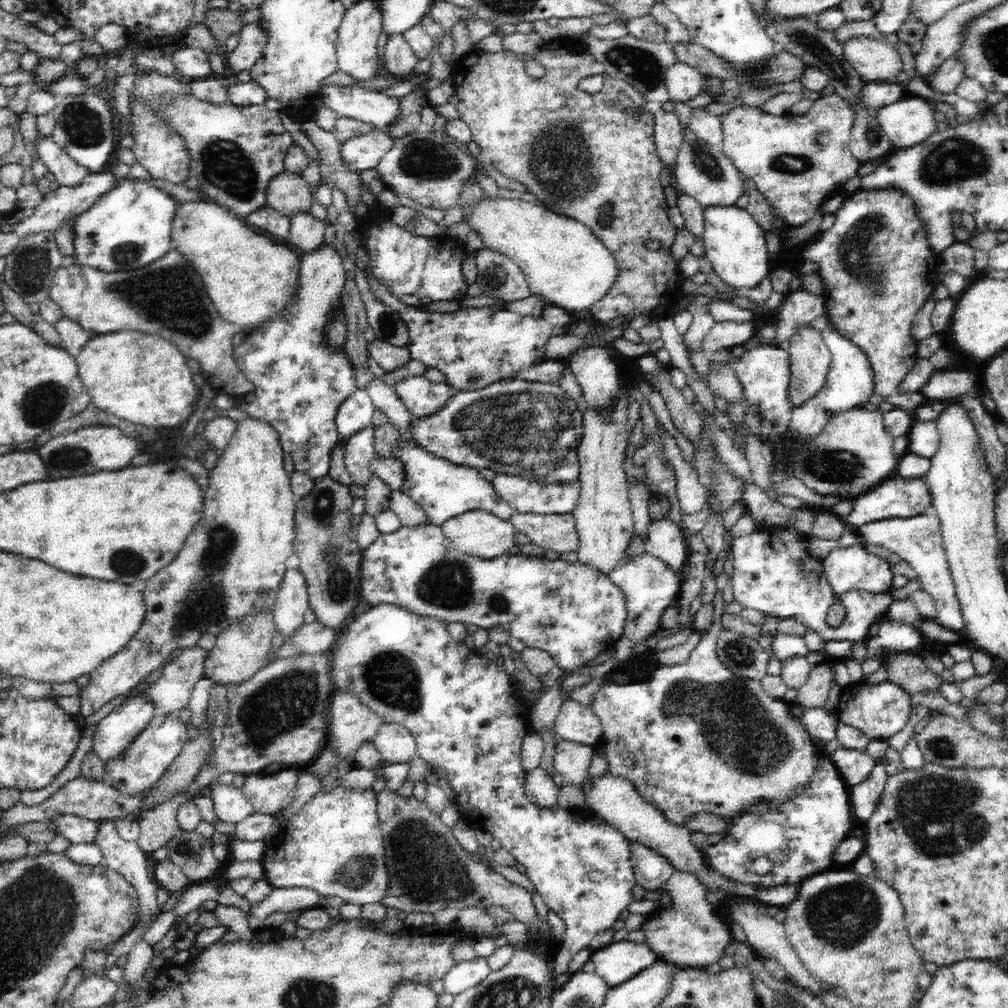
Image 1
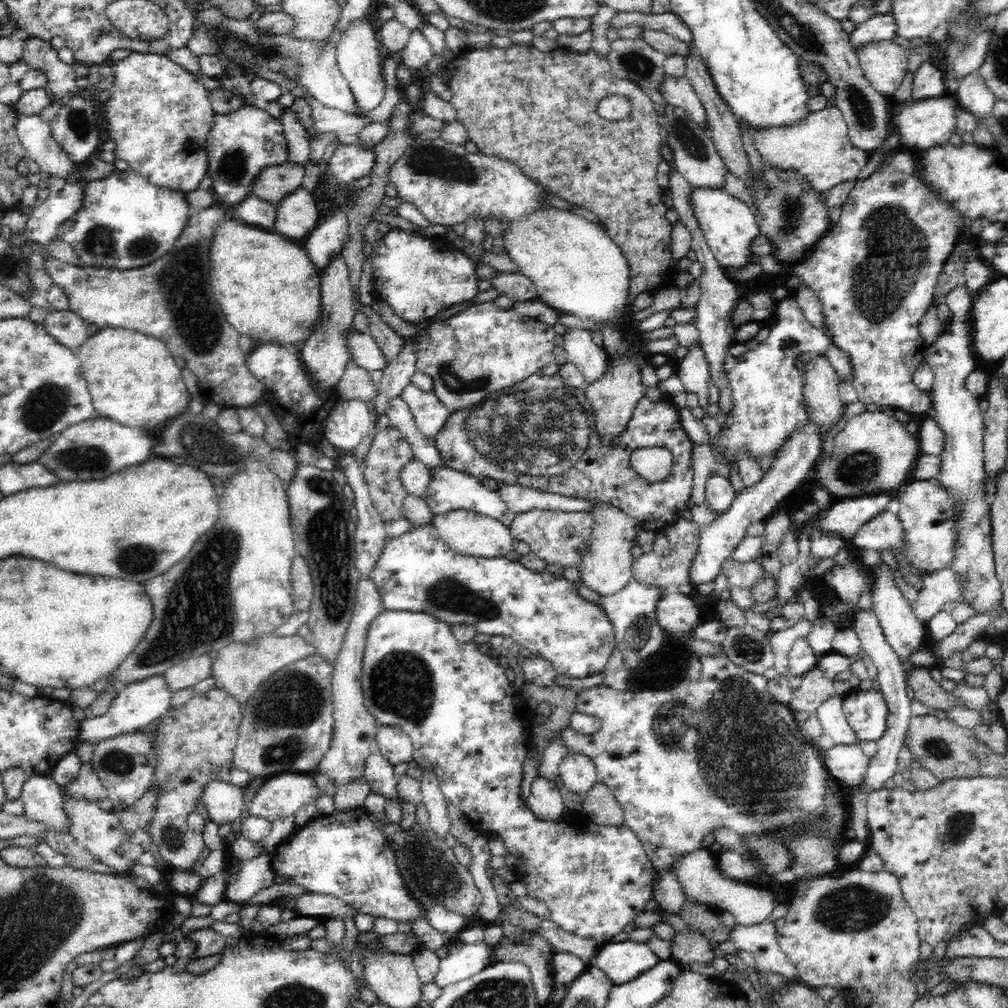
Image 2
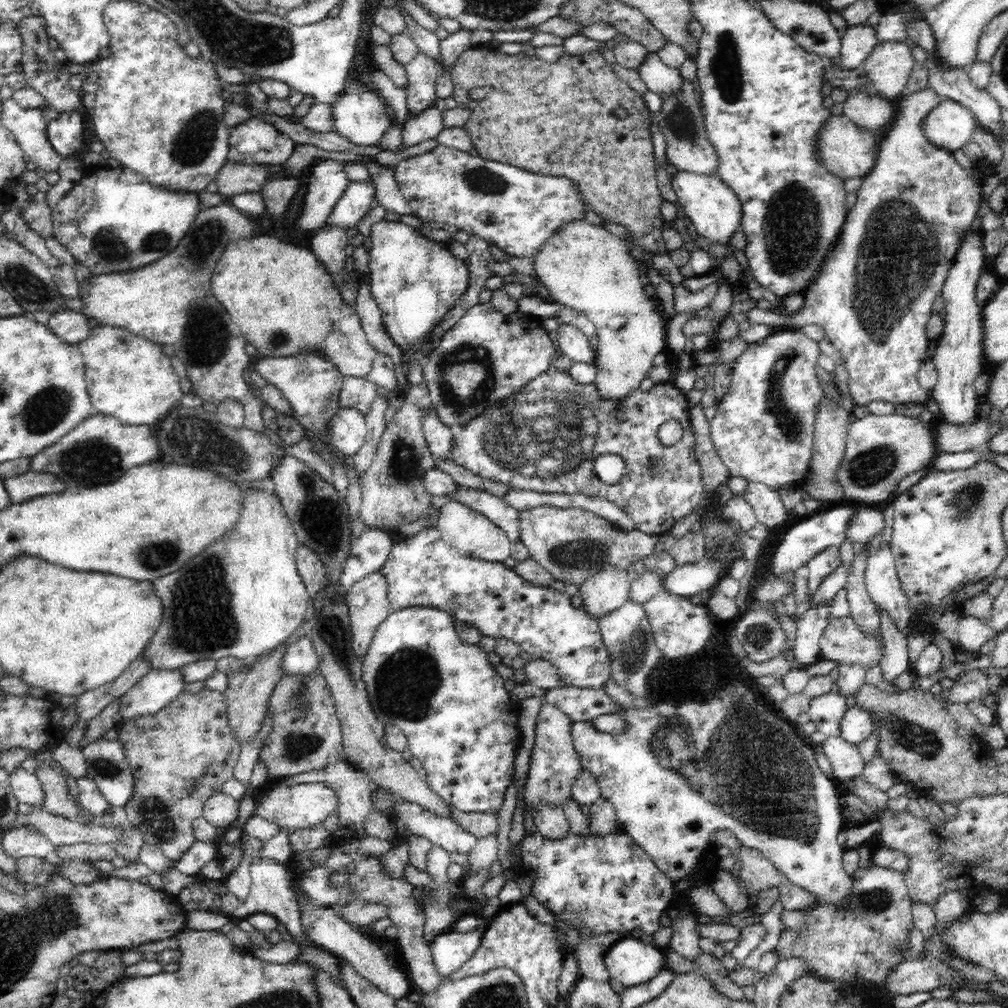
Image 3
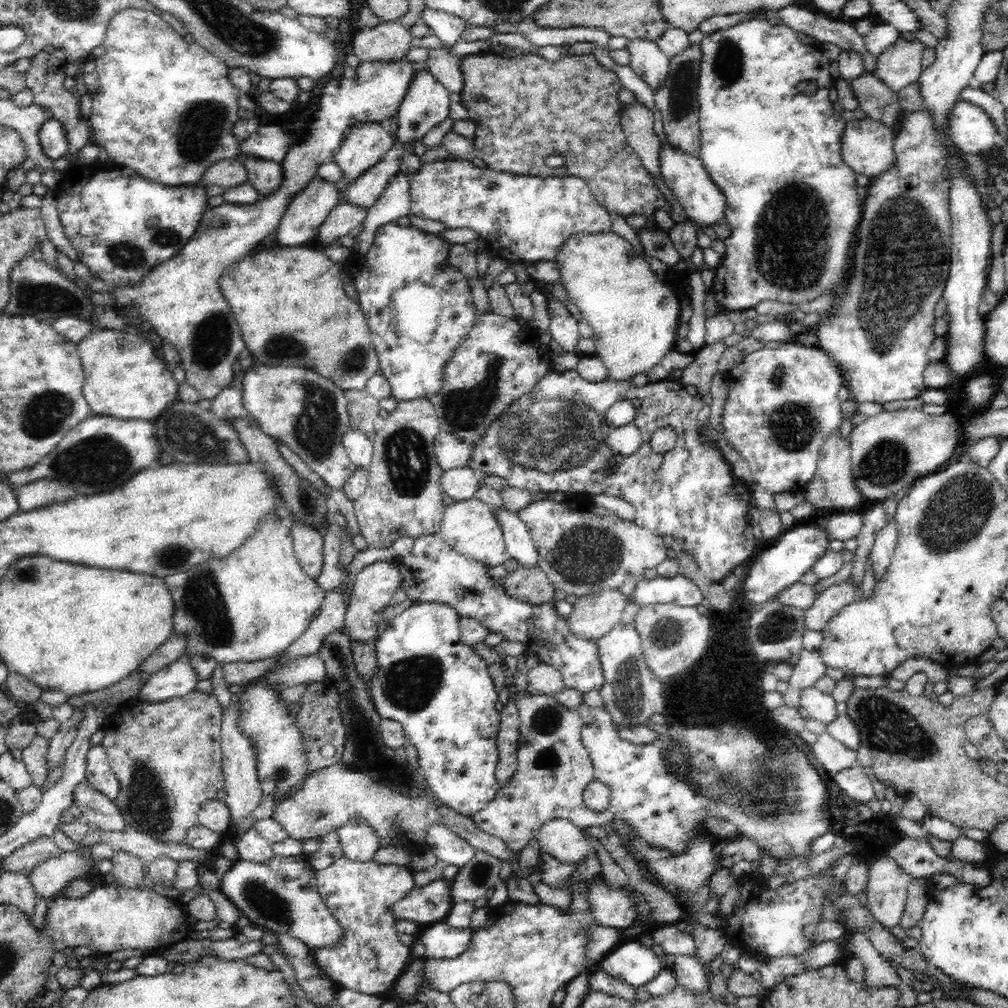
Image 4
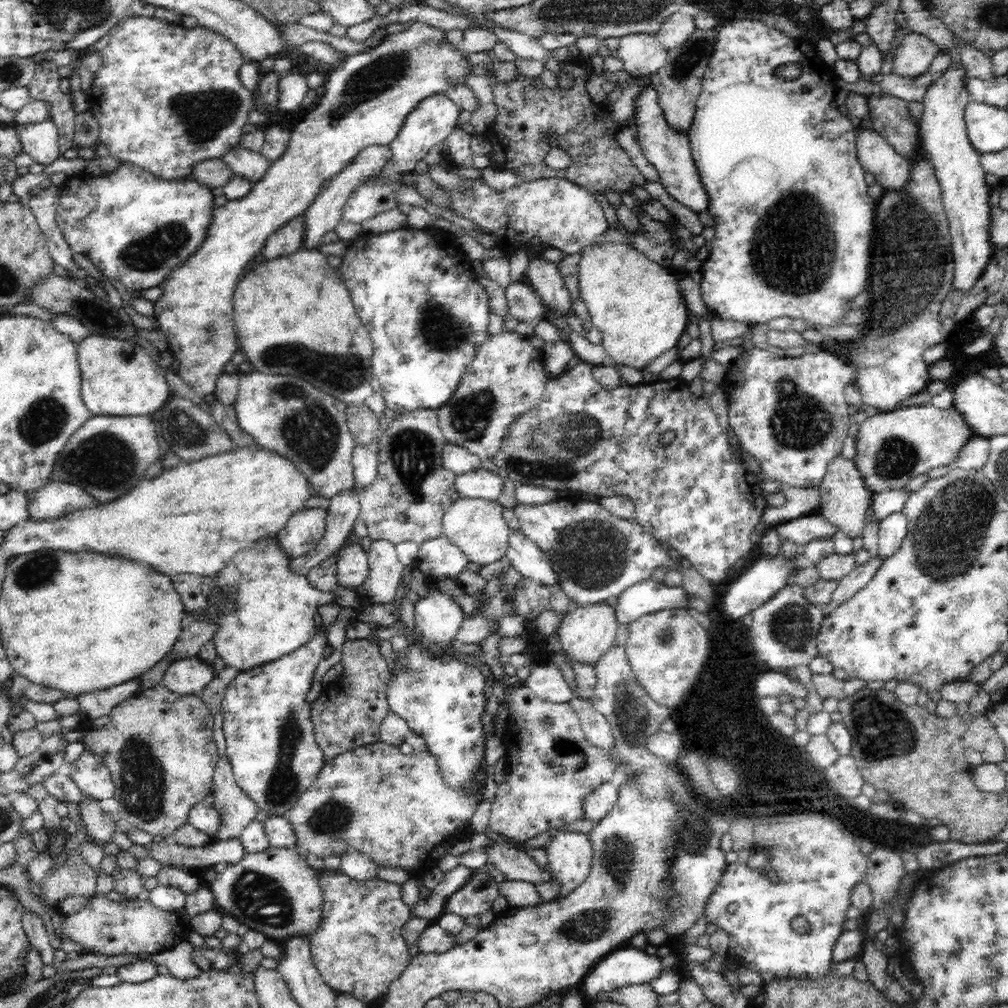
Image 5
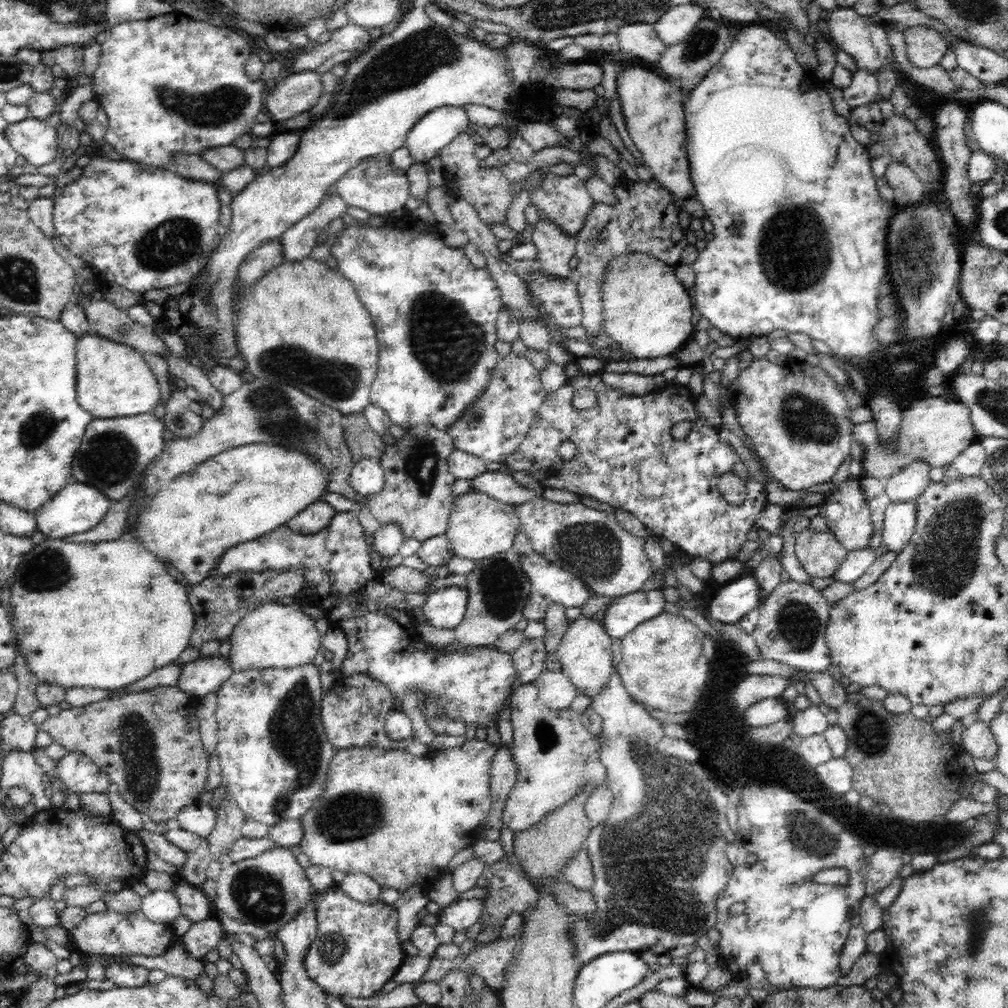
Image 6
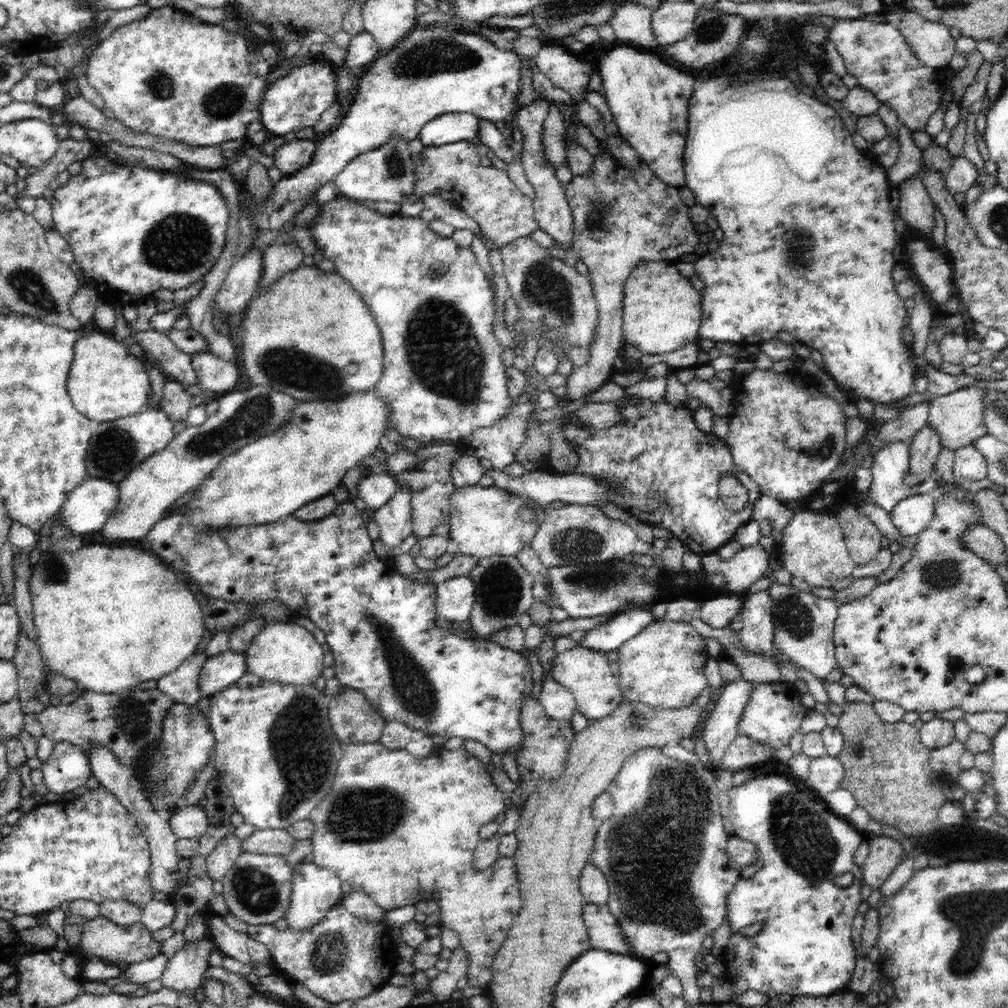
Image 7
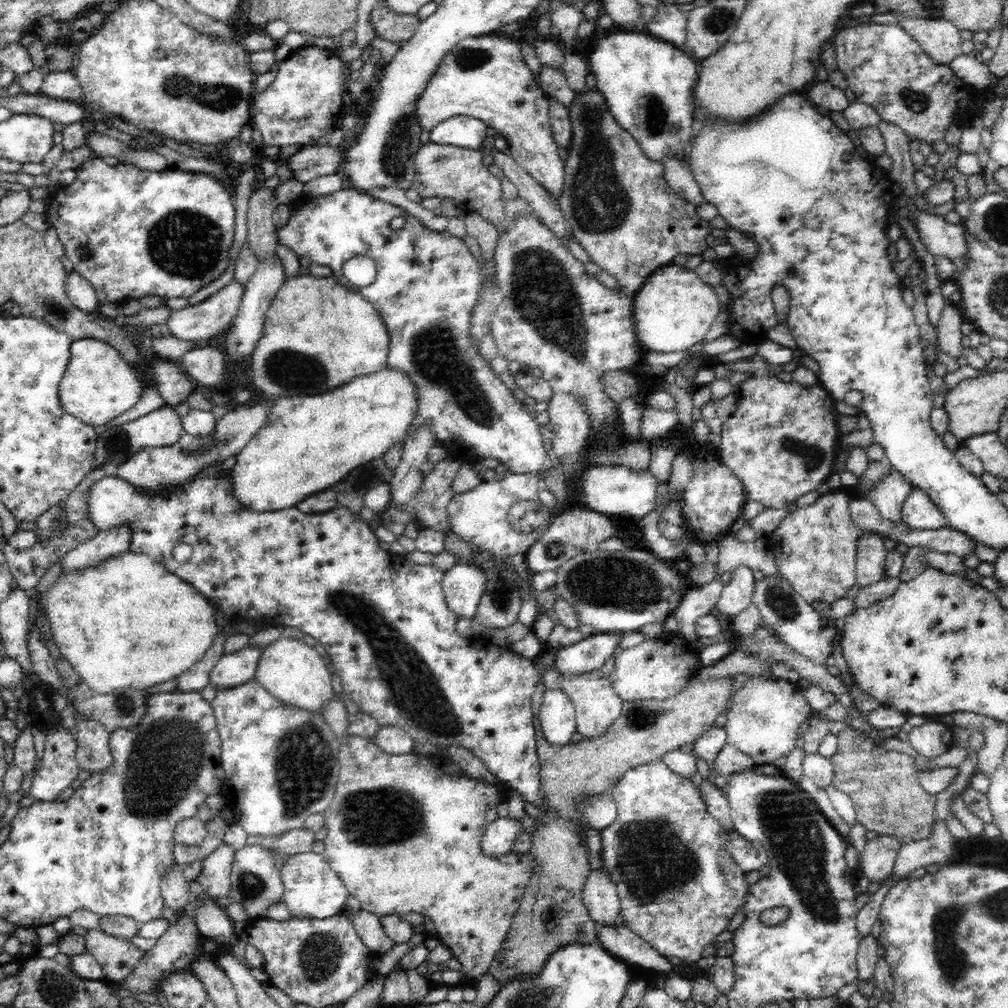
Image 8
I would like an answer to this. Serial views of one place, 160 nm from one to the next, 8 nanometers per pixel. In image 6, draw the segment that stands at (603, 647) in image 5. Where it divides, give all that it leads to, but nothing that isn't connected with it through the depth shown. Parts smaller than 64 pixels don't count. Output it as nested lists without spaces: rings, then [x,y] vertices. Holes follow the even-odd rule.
[[[577,618],[566,629],[558,648],[555,651],[556,657],[560,665],[562,665],[561,672],[566,674],[572,685],[577,688],[577,692],[583,692],[586,696],[596,698],[604,688],[608,685],[609,677],[613,672],[613,652],[611,651],[612,639],[607,633],[607,629],[604,628],[603,621],[594,621],[592,618]]]

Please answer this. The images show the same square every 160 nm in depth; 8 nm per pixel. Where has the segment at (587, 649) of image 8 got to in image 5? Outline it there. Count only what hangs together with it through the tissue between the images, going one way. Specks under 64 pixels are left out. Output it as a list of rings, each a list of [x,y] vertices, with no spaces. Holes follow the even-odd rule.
[[[651,579],[634,584],[622,592],[616,604],[619,624],[630,624],[639,617],[662,610],[688,609],[688,597],[683,586],[668,586]]]

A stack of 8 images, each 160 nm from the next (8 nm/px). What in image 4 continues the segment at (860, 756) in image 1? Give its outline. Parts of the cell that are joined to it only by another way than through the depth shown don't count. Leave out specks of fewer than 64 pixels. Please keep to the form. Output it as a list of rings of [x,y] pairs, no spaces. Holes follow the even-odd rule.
[[[827,732],[819,735],[817,741],[810,745],[810,752],[831,776],[857,765],[857,751],[846,748]]]

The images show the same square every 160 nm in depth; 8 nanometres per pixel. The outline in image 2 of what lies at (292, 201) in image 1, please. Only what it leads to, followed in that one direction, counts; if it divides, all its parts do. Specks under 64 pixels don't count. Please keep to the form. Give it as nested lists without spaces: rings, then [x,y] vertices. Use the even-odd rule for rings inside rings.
[[[292,161],[266,167],[252,184],[251,193],[276,206],[282,198],[302,186],[304,167]]]

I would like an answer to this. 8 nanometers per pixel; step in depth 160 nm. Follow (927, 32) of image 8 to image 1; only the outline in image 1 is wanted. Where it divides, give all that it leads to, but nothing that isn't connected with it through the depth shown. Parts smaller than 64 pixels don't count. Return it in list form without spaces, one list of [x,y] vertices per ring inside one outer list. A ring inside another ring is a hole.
[[[853,37],[842,44],[845,60],[859,72],[862,81],[888,81],[903,70],[895,45],[870,37]]]

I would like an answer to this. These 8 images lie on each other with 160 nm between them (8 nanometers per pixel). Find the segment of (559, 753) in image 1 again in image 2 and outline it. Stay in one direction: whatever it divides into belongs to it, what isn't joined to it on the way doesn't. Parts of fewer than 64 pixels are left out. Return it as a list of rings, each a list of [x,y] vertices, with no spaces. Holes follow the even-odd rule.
[[[568,752],[559,764],[559,776],[572,794],[586,794],[597,782],[597,770],[585,754]]]

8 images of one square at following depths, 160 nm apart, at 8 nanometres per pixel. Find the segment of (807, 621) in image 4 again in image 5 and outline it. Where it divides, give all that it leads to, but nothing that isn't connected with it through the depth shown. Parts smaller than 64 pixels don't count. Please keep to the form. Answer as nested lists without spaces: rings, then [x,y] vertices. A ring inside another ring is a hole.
[[[870,558],[863,566],[854,568],[850,574],[842,578],[836,586],[831,602],[822,606],[824,615],[828,616],[832,610],[855,596],[876,575],[882,564],[883,561],[880,558]]]

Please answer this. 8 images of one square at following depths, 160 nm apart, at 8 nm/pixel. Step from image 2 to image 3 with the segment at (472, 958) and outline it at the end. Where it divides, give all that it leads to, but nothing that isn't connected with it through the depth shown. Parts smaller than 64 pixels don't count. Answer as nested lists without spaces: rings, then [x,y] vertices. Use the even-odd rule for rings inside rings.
[[[452,928],[431,940],[431,955],[438,975],[448,980],[480,946],[483,933],[477,928],[469,933],[460,933]]]

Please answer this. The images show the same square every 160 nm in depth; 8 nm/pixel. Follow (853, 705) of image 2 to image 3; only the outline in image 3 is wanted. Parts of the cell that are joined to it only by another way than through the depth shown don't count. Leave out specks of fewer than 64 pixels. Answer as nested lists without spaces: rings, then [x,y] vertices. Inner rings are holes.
[[[862,705],[847,707],[840,723],[840,737],[850,744],[862,744],[874,730],[872,723],[871,713]]]

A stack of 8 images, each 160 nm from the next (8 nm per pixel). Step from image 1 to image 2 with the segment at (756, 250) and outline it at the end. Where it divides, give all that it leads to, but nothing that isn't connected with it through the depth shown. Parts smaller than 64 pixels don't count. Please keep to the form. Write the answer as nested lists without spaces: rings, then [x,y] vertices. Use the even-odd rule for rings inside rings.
[[[692,187],[690,201],[692,201],[696,220],[702,229],[707,245],[720,266],[724,270],[728,266],[738,268],[738,270],[748,266],[754,255],[751,249],[752,239],[759,235],[759,224],[754,212],[750,210],[750,205],[732,197],[725,188],[705,191],[702,188]]]

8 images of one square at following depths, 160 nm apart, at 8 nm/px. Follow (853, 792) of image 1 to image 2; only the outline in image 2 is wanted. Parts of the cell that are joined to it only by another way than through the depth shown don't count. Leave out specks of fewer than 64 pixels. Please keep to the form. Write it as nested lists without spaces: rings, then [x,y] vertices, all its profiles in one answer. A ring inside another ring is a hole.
[[[859,610],[856,612],[855,619],[851,620],[851,627],[858,635],[861,647],[870,656],[874,662],[874,666],[878,669],[878,681],[880,682],[883,696],[888,705],[888,716],[884,734],[876,741],[876,754],[870,759],[865,776],[860,784],[864,785],[868,789],[868,794],[870,794],[872,791],[884,787],[886,780],[892,778],[896,772],[898,752],[900,752],[900,747],[905,742],[904,738],[912,714],[910,711],[911,700],[908,698],[908,692],[906,691],[906,670],[901,665],[899,656],[894,652],[890,643],[886,641],[882,627],[880,627],[880,620],[878,620],[873,610]]]

